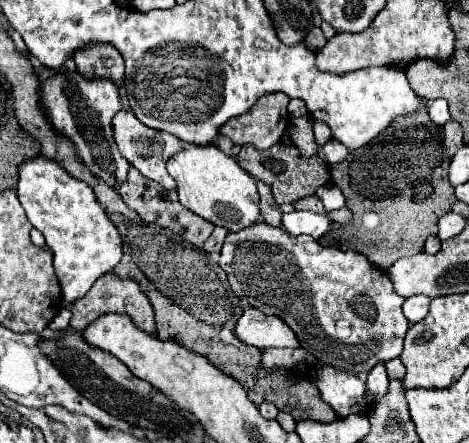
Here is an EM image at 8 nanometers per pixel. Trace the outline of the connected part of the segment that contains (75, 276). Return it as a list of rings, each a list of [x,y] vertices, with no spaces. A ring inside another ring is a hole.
[[[38,155],[20,165],[18,199],[28,221],[46,237],[46,245],[54,253],[54,269],[66,305],[84,297],[98,277],[120,263],[122,239],[118,229],[96,203],[92,189],[84,181],[70,177],[58,163]]]

